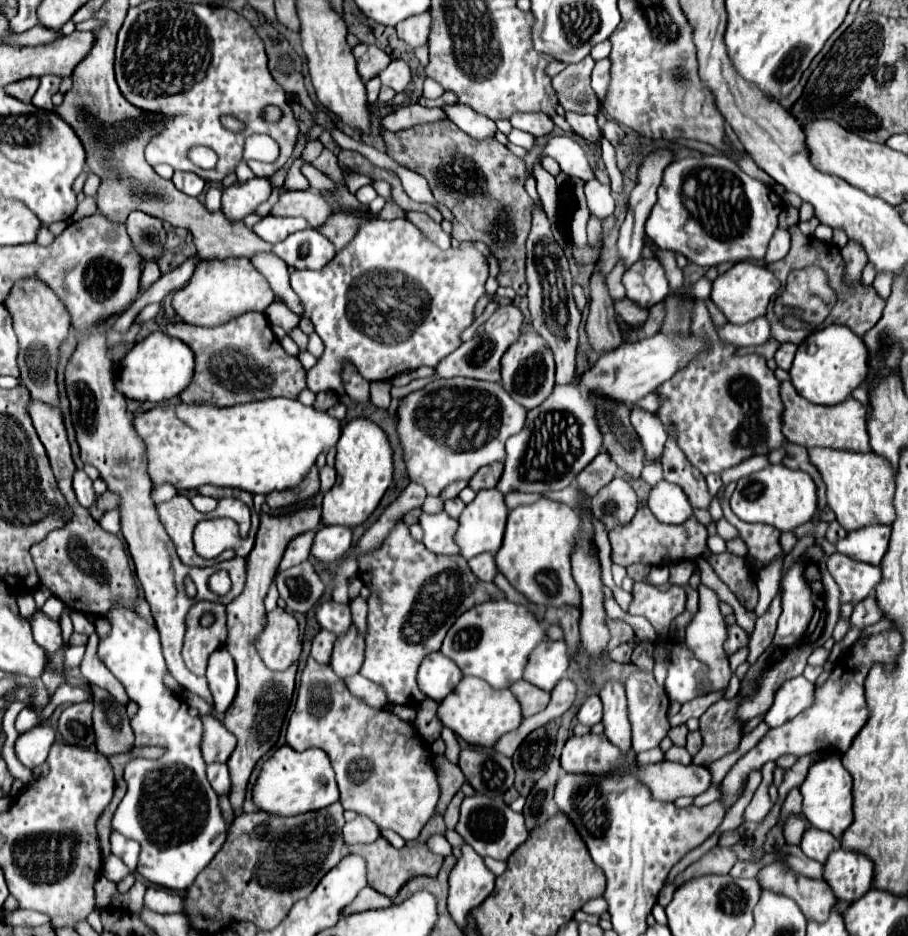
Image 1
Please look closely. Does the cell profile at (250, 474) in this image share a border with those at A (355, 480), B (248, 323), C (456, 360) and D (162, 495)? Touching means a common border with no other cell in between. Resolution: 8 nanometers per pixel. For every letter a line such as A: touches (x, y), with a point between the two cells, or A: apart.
A: touches (339, 437)
B: touches (237, 403)
C: apart
D: touches (167, 483)

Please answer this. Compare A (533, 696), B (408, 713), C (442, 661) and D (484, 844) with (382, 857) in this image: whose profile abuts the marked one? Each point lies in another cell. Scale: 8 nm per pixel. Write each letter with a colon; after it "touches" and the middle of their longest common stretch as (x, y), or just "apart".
A: apart
B: apart
C: apart
D: apart

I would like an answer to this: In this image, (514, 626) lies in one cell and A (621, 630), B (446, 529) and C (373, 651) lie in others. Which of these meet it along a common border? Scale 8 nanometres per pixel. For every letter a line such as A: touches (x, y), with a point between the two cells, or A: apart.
A: apart
B: apart
C: touches (463, 613)

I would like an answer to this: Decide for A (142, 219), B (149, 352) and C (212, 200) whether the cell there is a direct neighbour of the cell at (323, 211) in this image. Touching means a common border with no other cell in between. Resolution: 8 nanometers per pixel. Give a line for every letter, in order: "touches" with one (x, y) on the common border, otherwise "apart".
A: apart
B: apart
C: apart

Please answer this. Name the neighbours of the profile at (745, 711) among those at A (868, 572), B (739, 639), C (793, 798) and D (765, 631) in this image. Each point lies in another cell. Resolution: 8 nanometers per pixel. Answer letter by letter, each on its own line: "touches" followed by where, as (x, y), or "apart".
A: touches (834, 580)
B: apart
C: apart
D: touches (776, 626)

